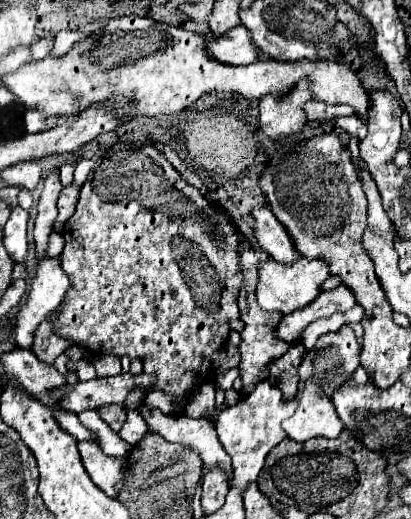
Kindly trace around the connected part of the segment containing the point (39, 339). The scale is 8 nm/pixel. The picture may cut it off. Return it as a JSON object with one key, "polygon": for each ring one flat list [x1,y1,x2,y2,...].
{"polygon":[[42,321,42,325,38,325,36,333,34,333,34,343,32,343,32,351,34,355,46,363,46,365,54,365,56,357,66,351,72,345,72,341,66,341,58,335,54,335,52,331,52,323,50,321]]}

